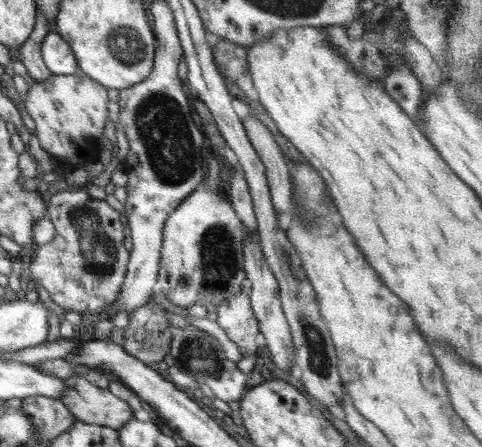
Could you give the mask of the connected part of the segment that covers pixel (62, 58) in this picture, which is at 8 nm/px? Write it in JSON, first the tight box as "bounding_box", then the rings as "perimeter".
{"bounding_box":[41,30,79,75],"perimeter":[[[55,30],[44,38],[41,47],[41,58],[45,67],[53,75],[79,74],[70,44],[67,44]]]}

